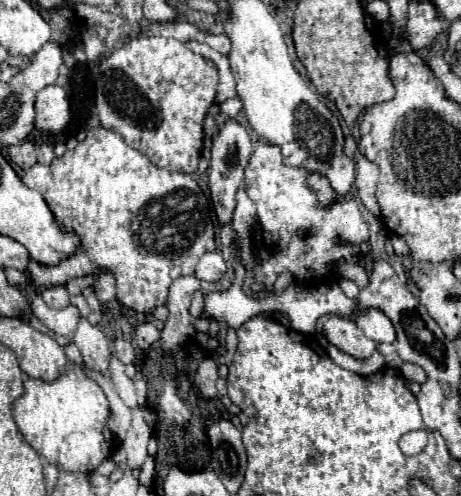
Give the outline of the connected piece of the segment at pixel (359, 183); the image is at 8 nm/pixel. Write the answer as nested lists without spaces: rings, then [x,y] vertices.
[[[372,164],[372,172],[356,172],[356,188],[358,188],[360,200],[366,206],[366,210],[374,216],[380,216],[380,206],[374,196],[378,174],[380,174],[380,170],[376,170],[376,164]]]

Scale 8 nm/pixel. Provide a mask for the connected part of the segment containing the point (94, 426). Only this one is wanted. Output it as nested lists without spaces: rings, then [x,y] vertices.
[[[72,362],[56,382],[26,378],[24,394],[14,402],[12,416],[24,440],[62,472],[90,474],[110,454],[112,442],[104,436],[108,432],[108,400],[102,388]]]

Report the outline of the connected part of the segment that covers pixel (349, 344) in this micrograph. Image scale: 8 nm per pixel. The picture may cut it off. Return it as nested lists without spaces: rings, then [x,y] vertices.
[[[328,316],[322,324],[322,332],[330,344],[354,358],[368,358],[376,352],[376,342],[366,338],[362,330],[348,318]]]

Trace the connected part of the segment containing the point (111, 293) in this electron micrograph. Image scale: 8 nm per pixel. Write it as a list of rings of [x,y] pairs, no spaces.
[[[104,272],[96,282],[96,298],[100,302],[114,302],[116,300],[116,282],[114,282],[114,274],[110,272]]]

